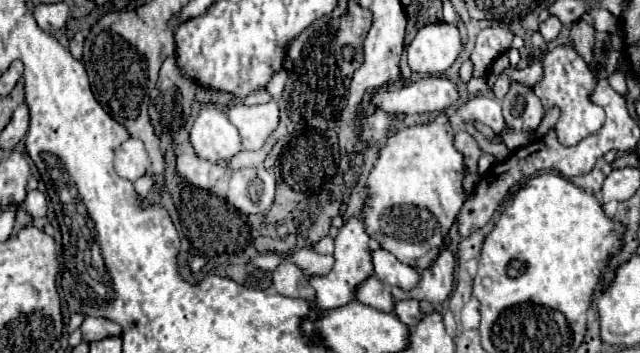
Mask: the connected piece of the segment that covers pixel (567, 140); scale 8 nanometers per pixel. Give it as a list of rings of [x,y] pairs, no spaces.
[[[572,45],[556,47],[554,51],[550,51],[548,55],[542,57],[542,63],[544,63],[544,77],[534,87],[534,91],[540,97],[544,109],[560,107],[560,111],[562,111],[562,115],[556,123],[558,141],[566,147],[578,145],[582,139],[596,133],[604,125],[604,109],[600,109],[598,105],[594,105],[590,101],[590,93],[596,85],[596,77],[592,75],[592,71],[584,63],[584,59],[574,51]]]

